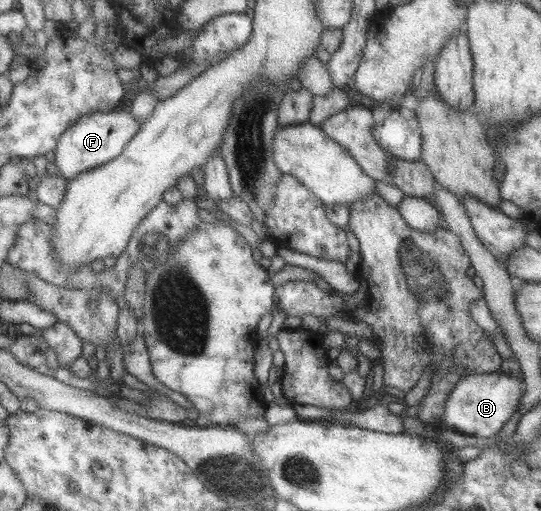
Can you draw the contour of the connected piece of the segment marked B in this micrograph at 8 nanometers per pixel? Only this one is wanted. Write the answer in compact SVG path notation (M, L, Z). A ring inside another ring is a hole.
M473 373L463 376L449 392L439 423L466 436L493 438L518 410L522 391L522 381L507 373Z

